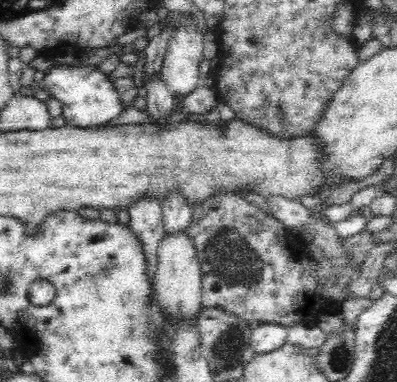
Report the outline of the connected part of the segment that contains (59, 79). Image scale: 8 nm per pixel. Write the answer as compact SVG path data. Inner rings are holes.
M56 66L53 71L45 75L43 80L38 80L38 82L51 97L63 103L62 115L69 121L68 125L95 128L121 117L127 111L125 103L119 98L108 75L95 66Z

